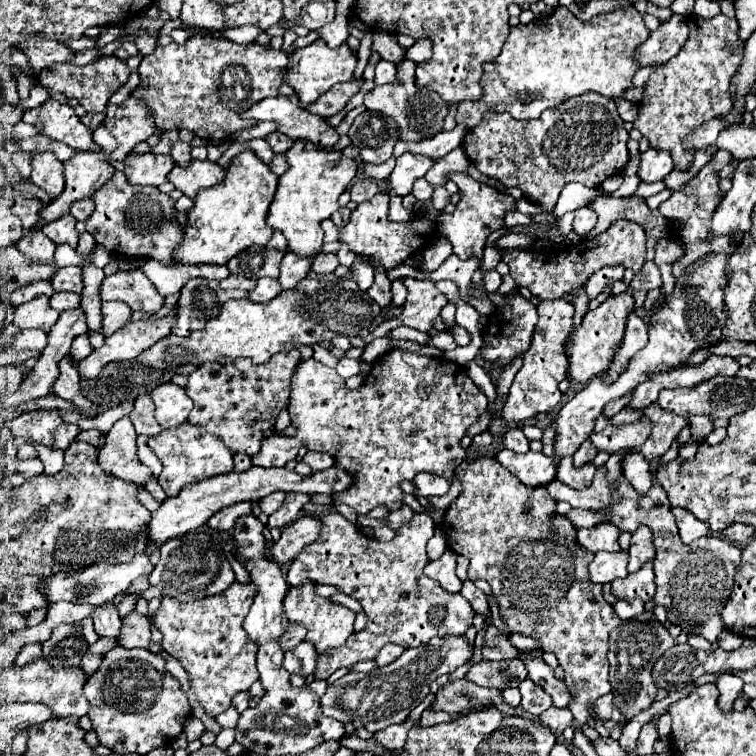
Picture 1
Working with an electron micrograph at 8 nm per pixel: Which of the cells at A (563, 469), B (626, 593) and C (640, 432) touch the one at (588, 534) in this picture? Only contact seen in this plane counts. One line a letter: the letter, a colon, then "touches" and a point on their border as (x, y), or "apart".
A: apart
B: apart
C: apart

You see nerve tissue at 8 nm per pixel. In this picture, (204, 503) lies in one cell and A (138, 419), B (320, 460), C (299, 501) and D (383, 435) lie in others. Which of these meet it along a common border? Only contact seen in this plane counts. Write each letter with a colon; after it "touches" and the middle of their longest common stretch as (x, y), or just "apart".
A: apart
B: touches (322, 469)
C: touches (299, 492)
D: touches (350, 480)

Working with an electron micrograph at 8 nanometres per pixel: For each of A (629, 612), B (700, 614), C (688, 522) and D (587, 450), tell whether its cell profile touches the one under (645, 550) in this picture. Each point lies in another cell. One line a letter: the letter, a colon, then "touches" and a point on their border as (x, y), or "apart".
A: apart
B: touches (652, 537)
C: apart
D: apart

